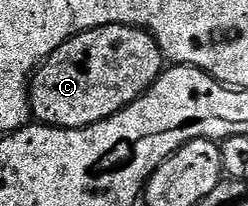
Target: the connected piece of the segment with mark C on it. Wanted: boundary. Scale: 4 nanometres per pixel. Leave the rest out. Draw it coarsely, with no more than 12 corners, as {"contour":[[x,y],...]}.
{"contour":[[109,24],[34,71],[32,115],[76,130],[124,110],[163,73],[155,38]]}

